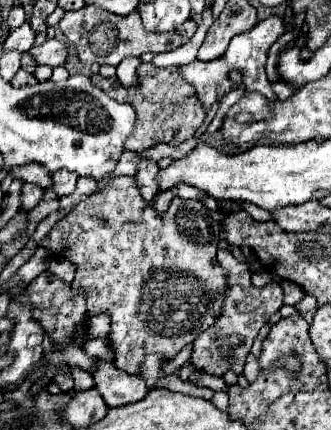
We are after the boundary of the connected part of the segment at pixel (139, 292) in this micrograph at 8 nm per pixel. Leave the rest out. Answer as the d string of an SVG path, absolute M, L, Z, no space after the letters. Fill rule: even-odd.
M119 176L119 178L111 180L111 184L105 190L101 190L97 194L91 194L89 198L81 200L67 218L57 222L57 226L39 242L39 246L49 248L55 256L59 256L63 252L63 256L77 266L75 280L73 280L73 290L77 294L79 292L85 294L89 316L96 316L100 313L111 316L111 334L109 334L109 338L113 340L113 348L117 352L115 354L115 366L119 370L127 372L127 374L139 374L139 366L141 366L141 362L143 362L143 358L147 354L159 352L159 354L165 354L167 358L175 356L185 344L193 342L203 330L207 330L217 320L217 316L221 316L221 308L223 308L223 300L225 300L225 290L227 290L225 270L217 262L217 240L219 240L221 232L223 232L221 220L215 220L213 214L199 200L175 200L167 212L157 212L157 210L153 210L149 206L149 202L145 202L141 198L139 188L133 182L133 176Z

